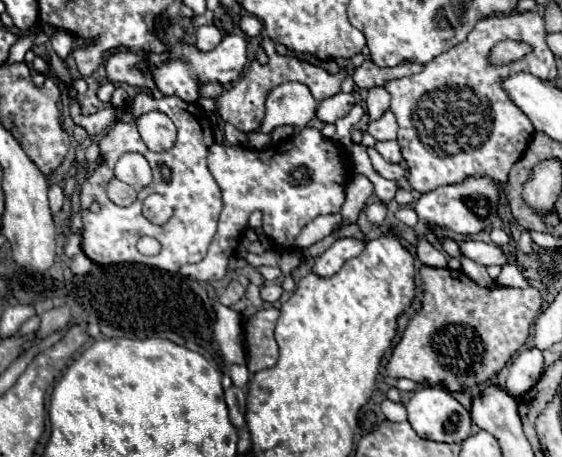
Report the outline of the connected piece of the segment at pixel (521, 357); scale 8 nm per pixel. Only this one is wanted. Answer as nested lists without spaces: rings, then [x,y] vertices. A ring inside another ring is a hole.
[[[531,347],[521,351],[509,365],[505,389],[513,396],[527,393],[543,373],[543,355],[539,349]]]

